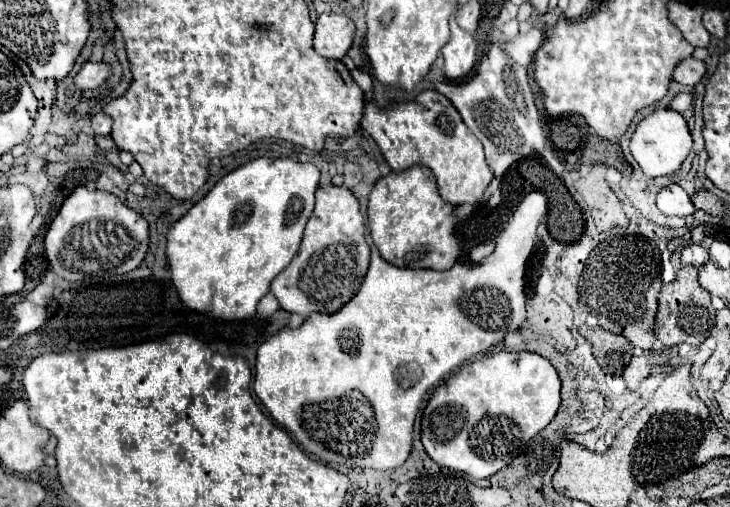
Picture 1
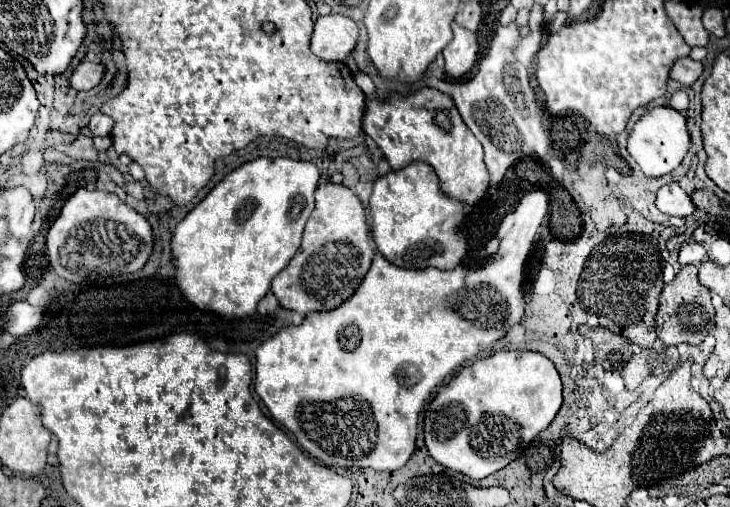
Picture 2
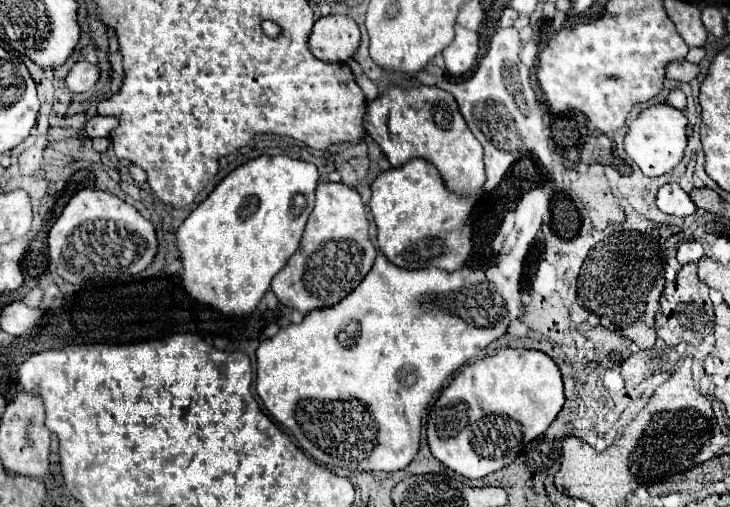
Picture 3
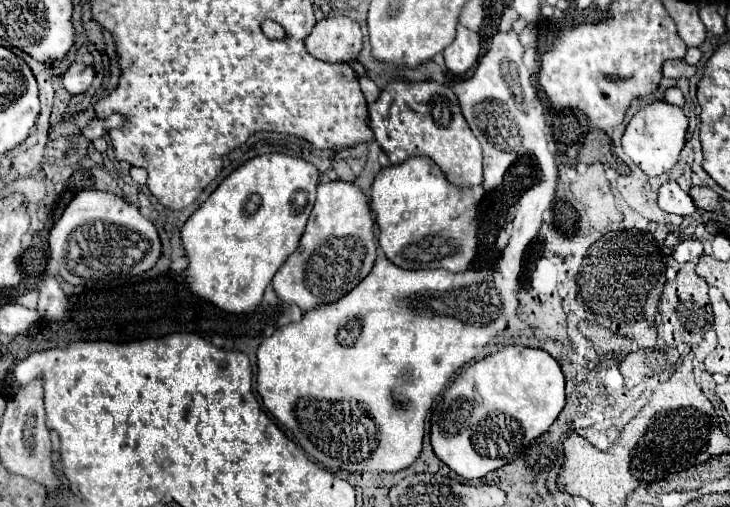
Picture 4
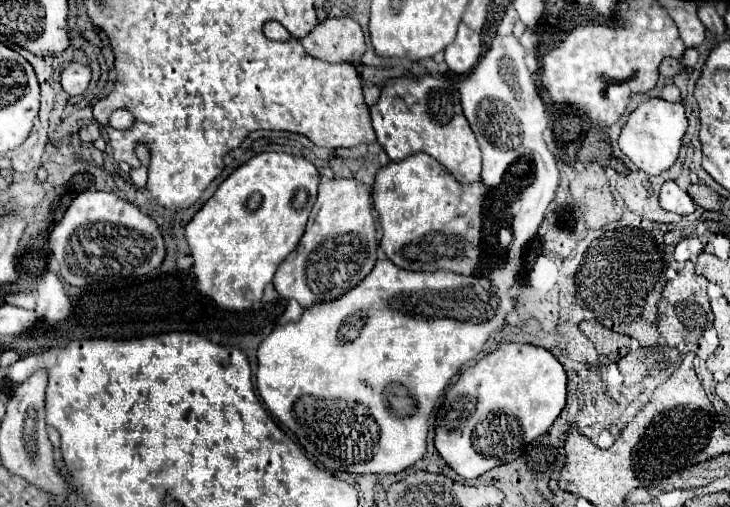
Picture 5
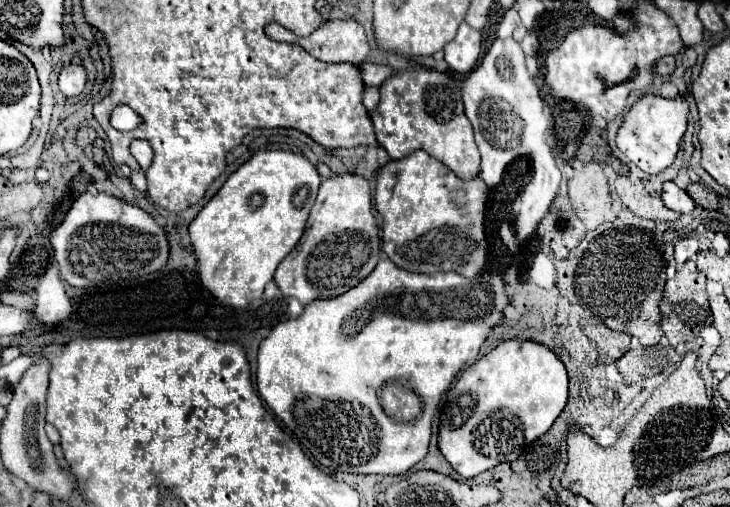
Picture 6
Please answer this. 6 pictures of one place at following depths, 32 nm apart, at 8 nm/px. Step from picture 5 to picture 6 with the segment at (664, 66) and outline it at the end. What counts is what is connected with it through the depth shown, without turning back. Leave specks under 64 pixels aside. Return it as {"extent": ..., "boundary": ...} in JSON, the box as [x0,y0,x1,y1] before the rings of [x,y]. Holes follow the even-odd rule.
{"extent":[656,56,676,76],"boundary":[[[664,56],[664,58],[656,64],[656,72],[658,72],[660,76],[670,76],[674,70],[676,70],[676,60],[674,60],[674,56]]]}

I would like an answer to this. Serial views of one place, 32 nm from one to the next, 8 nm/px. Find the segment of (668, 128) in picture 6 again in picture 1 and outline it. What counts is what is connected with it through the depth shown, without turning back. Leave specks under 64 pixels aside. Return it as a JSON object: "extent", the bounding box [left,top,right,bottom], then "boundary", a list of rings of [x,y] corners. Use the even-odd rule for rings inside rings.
{"extent":[630,110,692,176],"boundary":[[[656,110],[654,114],[650,114],[648,118],[644,118],[630,142],[630,150],[632,156],[636,158],[636,162],[640,164],[640,168],[644,170],[646,176],[670,176],[674,174],[682,162],[686,160],[688,152],[692,148],[692,136],[688,132],[686,120],[682,118],[682,114],[674,112],[674,110]]]}

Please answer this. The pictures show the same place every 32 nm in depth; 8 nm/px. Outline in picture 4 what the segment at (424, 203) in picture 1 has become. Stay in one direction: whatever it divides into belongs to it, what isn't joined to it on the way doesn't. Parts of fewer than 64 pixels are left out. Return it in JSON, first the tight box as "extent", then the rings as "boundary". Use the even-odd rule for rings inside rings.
{"extent":[370,156,484,272],"boundary":[[[414,156],[404,164],[390,166],[380,170],[372,184],[370,196],[370,210],[376,216],[376,224],[380,228],[378,246],[384,250],[386,258],[400,268],[406,270],[424,270],[424,268],[444,268],[450,272],[464,272],[468,270],[470,262],[476,254],[476,212],[478,204],[484,196],[484,188],[456,188],[446,178],[444,172],[424,156]]]}

